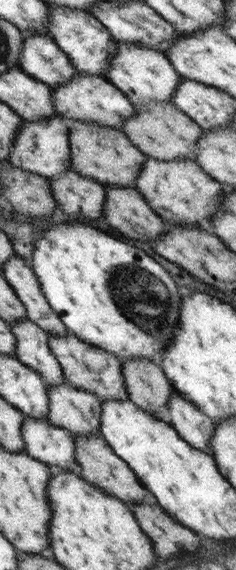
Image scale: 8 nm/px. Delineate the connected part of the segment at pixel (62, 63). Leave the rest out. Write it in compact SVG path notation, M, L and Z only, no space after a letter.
M26 33L26 38L20 64L24 71L51 87L70 84L77 77L79 70L51 34Z

